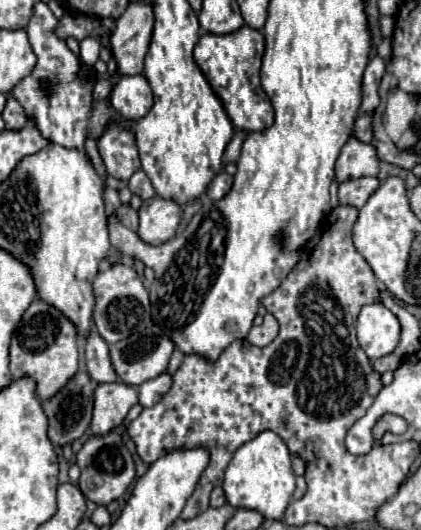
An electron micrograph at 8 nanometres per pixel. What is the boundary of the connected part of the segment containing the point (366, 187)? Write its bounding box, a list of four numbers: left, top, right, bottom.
[338,176,380,208]

